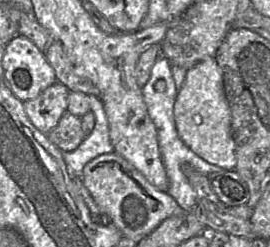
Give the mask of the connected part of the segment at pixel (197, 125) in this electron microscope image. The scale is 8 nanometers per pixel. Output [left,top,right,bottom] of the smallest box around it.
[173,57,235,170]

